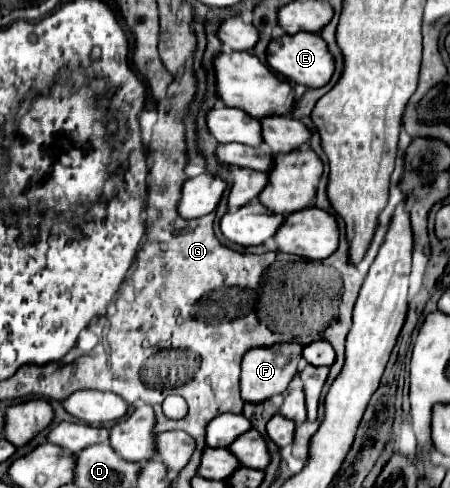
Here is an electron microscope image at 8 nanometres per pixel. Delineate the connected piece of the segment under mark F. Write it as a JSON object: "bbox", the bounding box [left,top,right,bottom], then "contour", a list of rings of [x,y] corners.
{"bbox":[240,342,302,402],"contour":[[[280,342],[274,346],[250,348],[242,358],[242,374],[240,374],[240,390],[242,398],[248,402],[262,402],[274,394],[282,394],[292,376],[298,372],[298,362],[302,360],[302,344],[296,342]]]}

